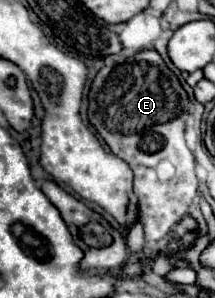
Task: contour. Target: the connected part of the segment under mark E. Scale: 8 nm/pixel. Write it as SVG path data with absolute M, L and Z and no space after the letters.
M144 50L120 64L106 64L98 70L88 94L88 120L110 146L112 154L126 160L134 172L134 194L140 204L140 222L144 224L146 244L144 256L152 256L154 242L176 224L198 194L198 178L194 174L194 154L184 142L184 120L188 116L188 94L178 78L170 72L158 52Z

